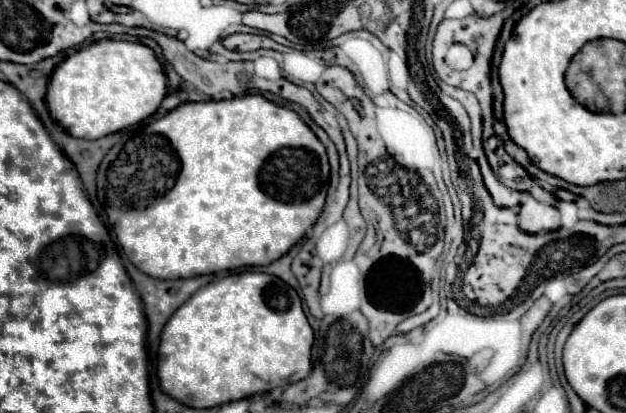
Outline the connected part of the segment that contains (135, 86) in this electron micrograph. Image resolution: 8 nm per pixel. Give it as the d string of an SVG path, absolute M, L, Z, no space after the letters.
M97 41L55 67L47 85L47 109L71 137L99 139L135 125L157 111L167 95L167 77L155 53L129 41Z

